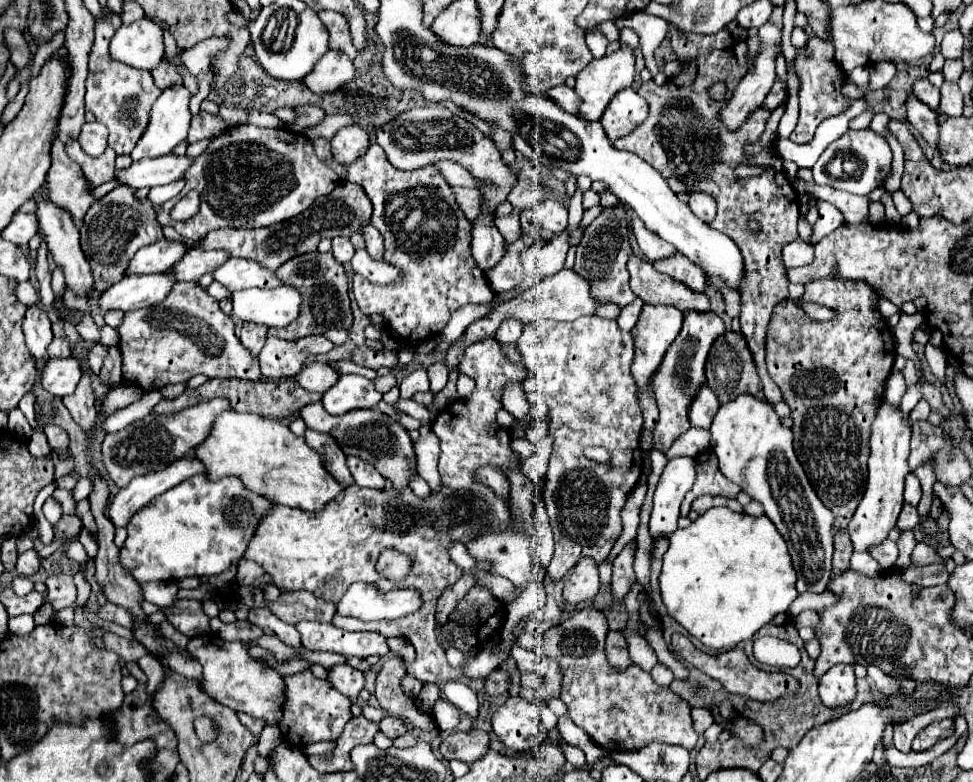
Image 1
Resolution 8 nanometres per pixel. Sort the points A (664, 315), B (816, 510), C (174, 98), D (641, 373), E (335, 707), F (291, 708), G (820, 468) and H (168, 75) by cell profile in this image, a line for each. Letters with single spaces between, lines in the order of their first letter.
A D
B
C
E F
G
H

